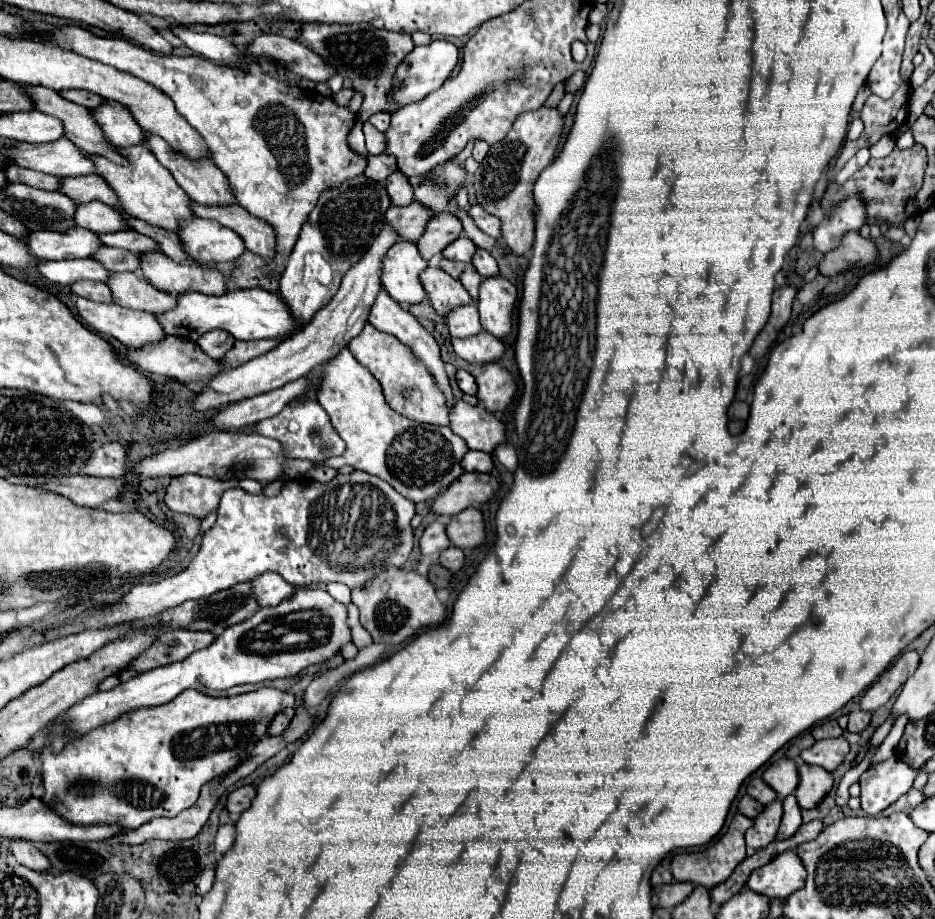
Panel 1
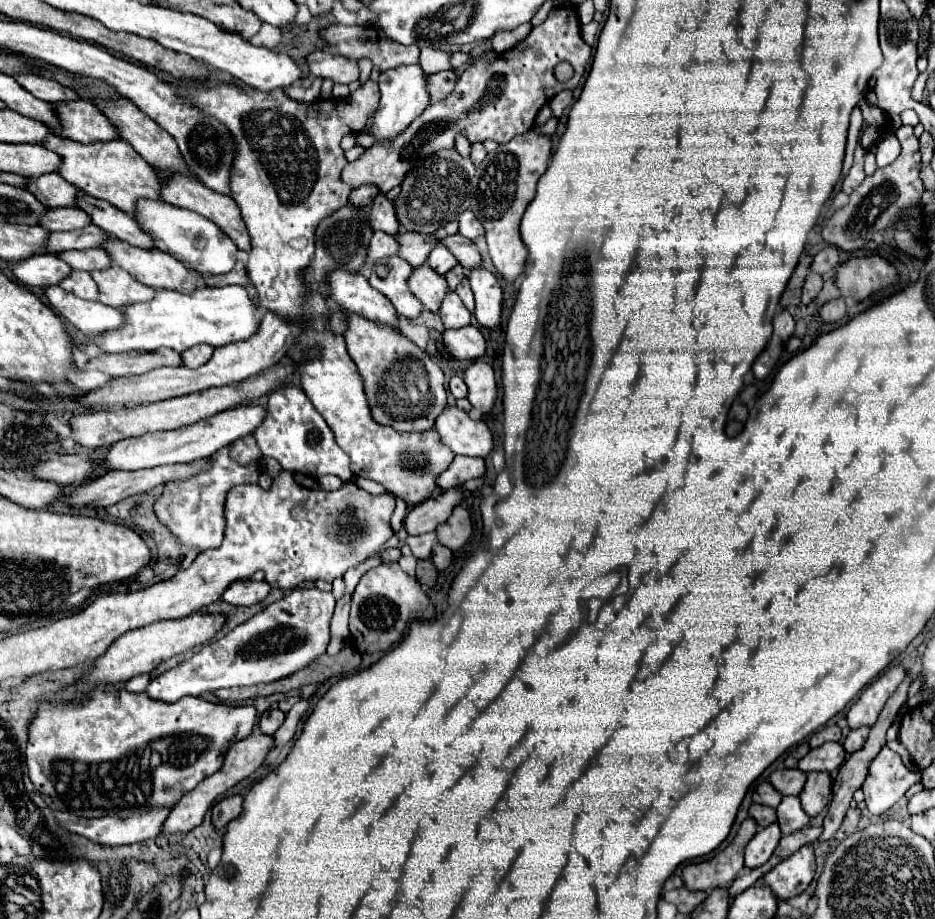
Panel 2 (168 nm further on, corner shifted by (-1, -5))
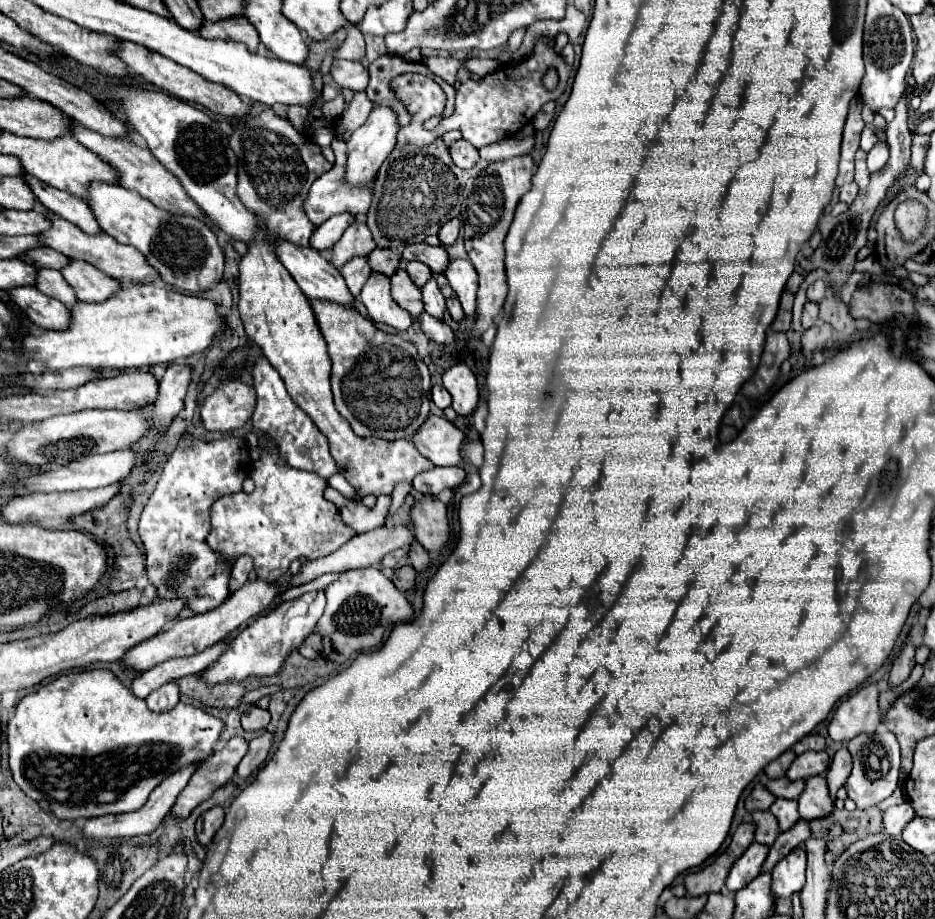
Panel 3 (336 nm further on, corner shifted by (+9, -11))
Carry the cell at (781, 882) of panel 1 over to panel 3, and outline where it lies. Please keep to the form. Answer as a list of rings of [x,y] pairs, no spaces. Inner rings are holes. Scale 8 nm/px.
[[[800,845],[780,863],[776,863],[772,871],[772,893],[776,897],[790,897],[794,893],[800,893],[804,887],[804,871],[806,871],[806,851]]]

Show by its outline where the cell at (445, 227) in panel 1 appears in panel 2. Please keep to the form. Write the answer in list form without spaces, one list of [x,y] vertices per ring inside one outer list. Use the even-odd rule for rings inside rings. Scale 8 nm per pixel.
[[[414,231],[398,235],[398,241],[400,241],[398,255],[406,259],[412,267],[422,267],[430,251],[440,243],[436,233],[414,233]]]

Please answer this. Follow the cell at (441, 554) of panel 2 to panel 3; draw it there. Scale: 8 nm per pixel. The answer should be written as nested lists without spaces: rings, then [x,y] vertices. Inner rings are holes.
[[[412,541],[410,551],[408,551],[408,557],[410,557],[410,563],[412,563],[412,567],[414,567],[416,571],[426,569],[426,565],[428,565],[428,561],[430,561],[426,549],[424,549],[420,543],[416,543],[416,541]]]

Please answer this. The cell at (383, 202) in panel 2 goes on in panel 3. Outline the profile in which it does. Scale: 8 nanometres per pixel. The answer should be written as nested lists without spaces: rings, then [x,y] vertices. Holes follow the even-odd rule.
[[[352,223],[342,239],[332,247],[332,265],[336,269],[340,269],[344,263],[348,263],[352,257],[358,255],[368,255],[376,245],[372,243],[372,233],[368,231],[368,227],[364,227],[364,223]]]

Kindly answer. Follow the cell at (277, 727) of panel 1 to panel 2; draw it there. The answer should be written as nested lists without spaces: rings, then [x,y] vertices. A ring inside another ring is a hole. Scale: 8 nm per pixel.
[[[268,709],[268,711],[264,711],[264,713],[260,715],[260,731],[262,731],[264,735],[274,735],[274,733],[280,729],[284,717],[286,717],[286,715],[284,715],[280,709]]]

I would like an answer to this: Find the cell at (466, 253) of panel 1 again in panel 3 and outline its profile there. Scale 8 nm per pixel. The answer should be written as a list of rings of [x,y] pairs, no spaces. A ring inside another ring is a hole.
[[[406,263],[406,273],[410,275],[412,283],[416,283],[416,287],[422,287],[430,277],[432,277],[432,271],[428,271],[428,267],[424,267],[424,263]]]

